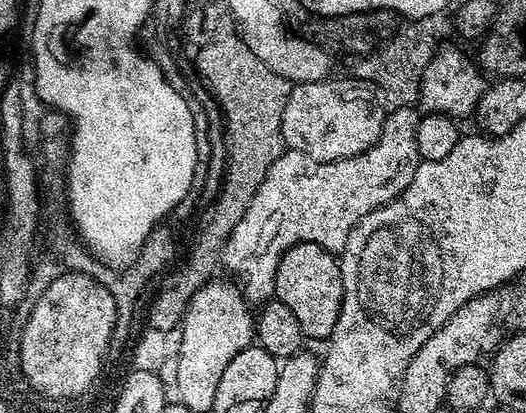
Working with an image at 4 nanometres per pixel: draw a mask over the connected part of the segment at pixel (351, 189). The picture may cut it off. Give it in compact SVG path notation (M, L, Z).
M411 105L401 106L404 106L401 110L396 110L393 114L391 111L387 115L380 139L358 156L337 162L318 162L314 165L312 159L307 158L302 152L285 149L280 158L274 160L274 164L270 164L266 176L255 187L245 214L238 220L220 254L224 270L225 268L233 270L244 277L243 293L253 303L264 304L273 297L276 289L276 269L281 256L287 250L294 248L299 242L317 242L327 250L343 251L359 222L370 212L385 206L387 202L394 201L408 187L410 180L414 180L414 172L422 161L416 139L418 114L408 107Z

